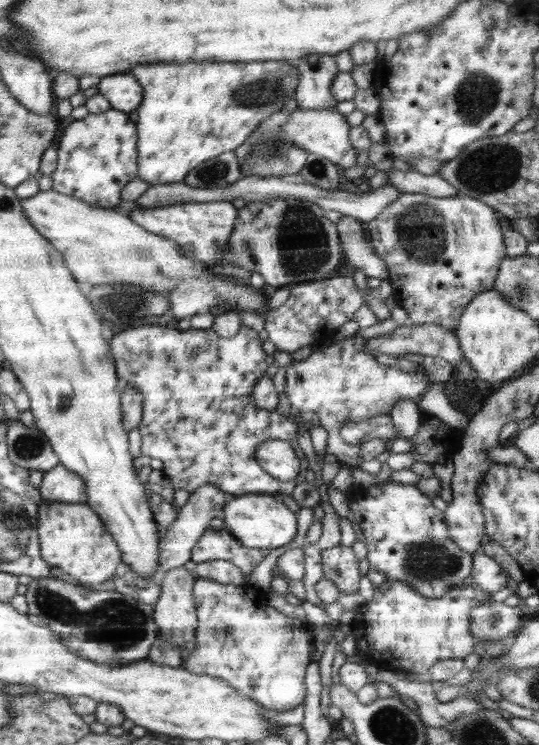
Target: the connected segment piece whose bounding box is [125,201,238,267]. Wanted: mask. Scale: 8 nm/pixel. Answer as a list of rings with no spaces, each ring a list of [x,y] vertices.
[[[196,201],[165,205],[162,208],[138,208],[125,212],[129,218],[148,232],[172,239],[180,245],[180,253],[206,263],[210,267],[221,263],[228,252],[228,238],[234,229],[238,209],[230,201]]]

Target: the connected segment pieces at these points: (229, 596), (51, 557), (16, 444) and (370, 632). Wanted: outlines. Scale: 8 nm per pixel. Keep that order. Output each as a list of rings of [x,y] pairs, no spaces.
[[[196,578],[193,584],[197,628],[192,654],[183,667],[196,675],[224,679],[247,698],[252,698],[267,710],[292,711],[303,705],[306,697],[304,682],[307,667],[312,663],[311,636],[303,619],[284,615],[270,606],[248,608],[242,604],[246,585],[220,583]]]
[[[42,501],[39,520],[41,557],[61,575],[80,585],[106,582],[113,578],[121,561],[121,552],[104,521],[90,505]]]
[[[20,419],[4,420],[8,425],[8,457],[14,464],[28,469],[49,471],[60,465],[48,437],[36,426],[27,427]]]
[[[387,579],[378,587],[374,587],[374,595],[370,602],[362,604],[355,610],[354,618],[347,630],[352,634],[359,653],[372,665],[378,665],[391,672],[406,671],[426,674],[436,662],[442,660],[452,658],[464,660],[471,653],[476,653],[482,660],[490,660],[506,652],[506,641],[476,641],[471,636],[470,611],[478,607],[478,604],[488,603],[488,601],[492,601],[491,594],[474,587],[471,583],[467,587],[454,586],[442,597],[428,598],[404,581]]]

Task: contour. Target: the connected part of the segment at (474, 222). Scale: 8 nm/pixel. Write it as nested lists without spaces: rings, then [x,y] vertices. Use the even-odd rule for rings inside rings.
[[[403,193],[402,197],[394,200],[375,220],[365,224],[370,234],[370,242],[373,244],[374,252],[384,260],[388,268],[388,280],[392,286],[394,299],[397,306],[401,306],[408,314],[408,324],[438,324],[440,326],[455,329],[459,318],[464,312],[466,305],[470,303],[480,292],[486,292],[494,288],[494,282],[499,272],[499,264],[507,257],[506,246],[501,233],[497,212],[481,200],[460,194],[456,197],[432,197],[423,193]]]

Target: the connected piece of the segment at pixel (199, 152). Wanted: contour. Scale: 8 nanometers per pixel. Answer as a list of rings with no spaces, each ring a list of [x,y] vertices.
[[[291,60],[265,61],[188,61],[185,63],[138,64],[130,73],[142,85],[143,99],[136,122],[137,177],[151,186],[173,184],[183,179],[198,164],[227,151],[234,151],[274,112],[295,98],[298,67]]]

